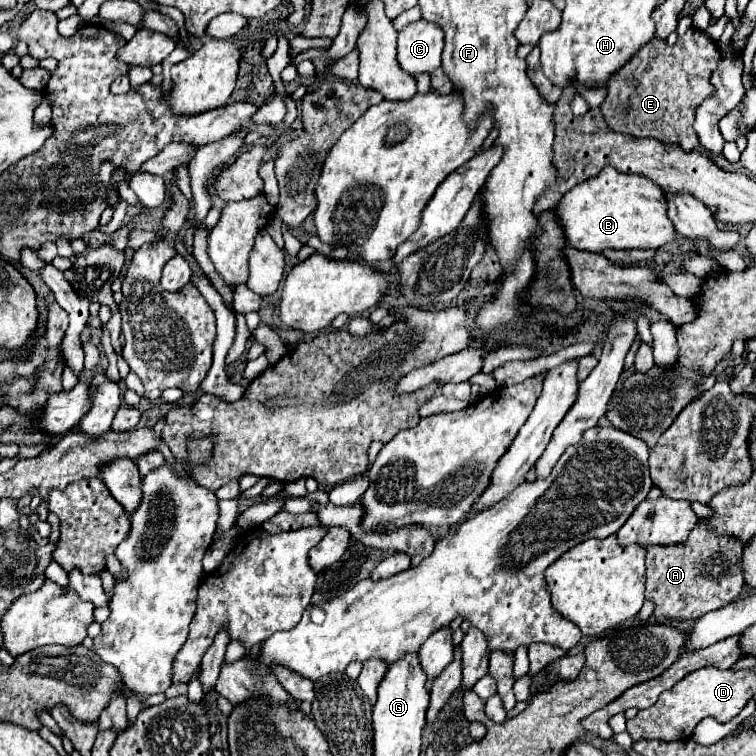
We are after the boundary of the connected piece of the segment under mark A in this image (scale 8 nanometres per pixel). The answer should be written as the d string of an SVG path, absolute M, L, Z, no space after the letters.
M697 522L683 546L647 548L647 590L645 598L655 602L655 616L677 620L697 620L707 612L733 602L743 588L741 572L743 542L735 536L721 536L711 526Z

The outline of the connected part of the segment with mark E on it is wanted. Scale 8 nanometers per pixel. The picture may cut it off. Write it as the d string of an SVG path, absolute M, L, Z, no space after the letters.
M689 28L685 36L679 36L675 46L653 38L625 66L629 78L635 78L635 82L623 82L623 70L607 82L609 94L601 110L609 128L621 134L661 134L661 142L679 144L687 152L695 150L699 140L693 132L693 116L697 106L713 92L709 78L719 60L715 42L697 28Z

